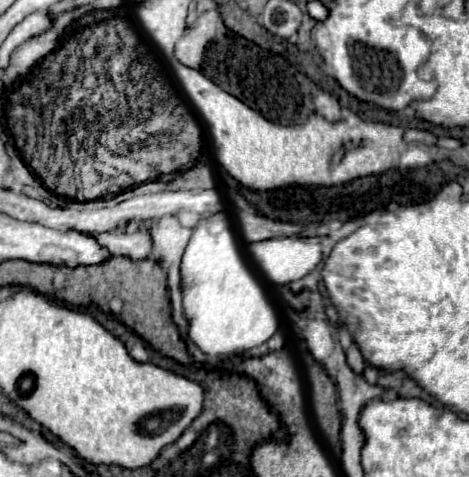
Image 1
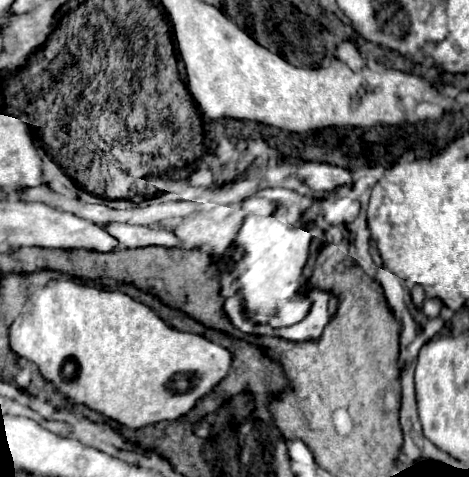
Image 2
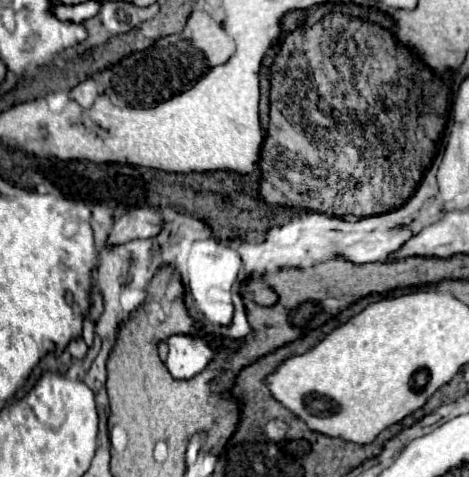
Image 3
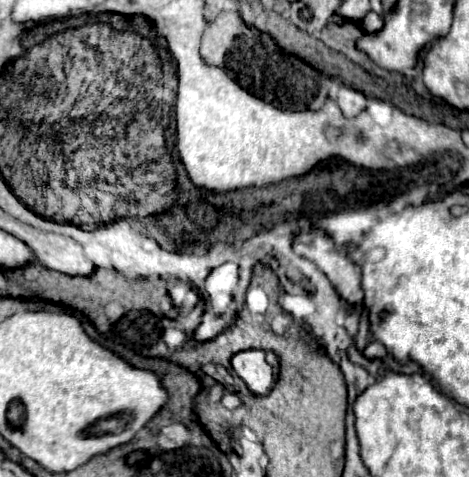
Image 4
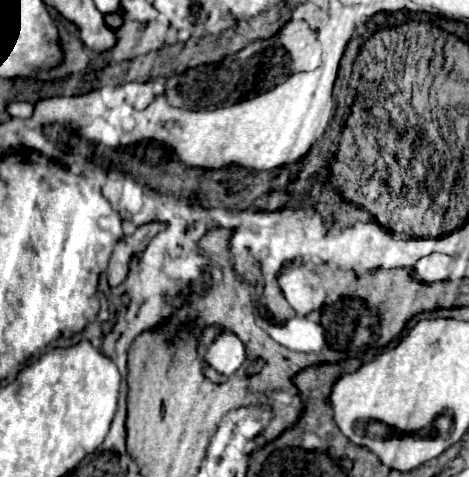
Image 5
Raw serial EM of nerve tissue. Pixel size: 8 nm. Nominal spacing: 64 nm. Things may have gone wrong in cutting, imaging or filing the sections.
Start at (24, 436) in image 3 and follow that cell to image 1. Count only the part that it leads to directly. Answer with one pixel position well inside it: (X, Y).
(445, 469)

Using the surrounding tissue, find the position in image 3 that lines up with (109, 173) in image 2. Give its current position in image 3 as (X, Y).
(374, 189)

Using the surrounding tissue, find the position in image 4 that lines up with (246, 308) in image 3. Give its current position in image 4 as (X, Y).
(190, 317)

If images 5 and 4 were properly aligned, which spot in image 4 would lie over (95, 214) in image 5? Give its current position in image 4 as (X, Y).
(389, 242)

